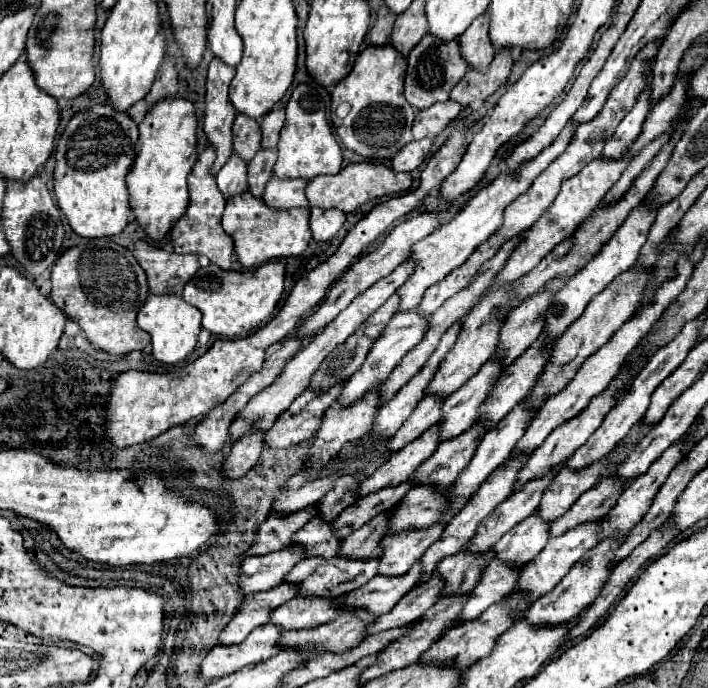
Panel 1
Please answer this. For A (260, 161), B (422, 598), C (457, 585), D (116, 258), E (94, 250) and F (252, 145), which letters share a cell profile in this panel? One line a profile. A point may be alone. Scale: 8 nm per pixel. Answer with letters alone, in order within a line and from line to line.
A
B
C
D E
F

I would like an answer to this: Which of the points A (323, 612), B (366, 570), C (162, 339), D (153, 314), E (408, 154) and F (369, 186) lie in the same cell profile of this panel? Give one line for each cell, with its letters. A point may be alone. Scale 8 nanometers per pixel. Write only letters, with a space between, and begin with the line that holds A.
A
B
C D
E
F

